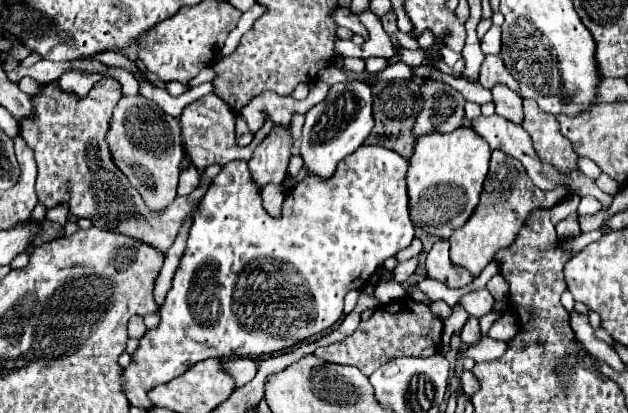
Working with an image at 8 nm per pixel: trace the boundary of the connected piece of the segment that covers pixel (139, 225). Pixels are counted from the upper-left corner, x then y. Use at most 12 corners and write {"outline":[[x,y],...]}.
{"outline":[[58,81],[32,97],[20,135],[38,203],[166,253],[202,181],[162,217],[106,143],[120,83],[86,97]]}

